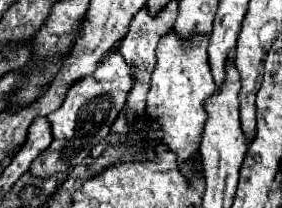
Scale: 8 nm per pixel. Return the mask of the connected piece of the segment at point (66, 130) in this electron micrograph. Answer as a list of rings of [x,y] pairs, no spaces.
[[[111,49],[99,61],[95,73],[75,81],[67,91],[63,105],[47,117],[53,131],[53,143],[31,163],[31,173],[43,179],[83,163],[89,157],[91,149],[109,135],[111,123],[117,119],[119,111],[123,109],[127,101],[127,93],[131,91],[133,83],[135,83],[133,67],[123,59],[119,51]]]

